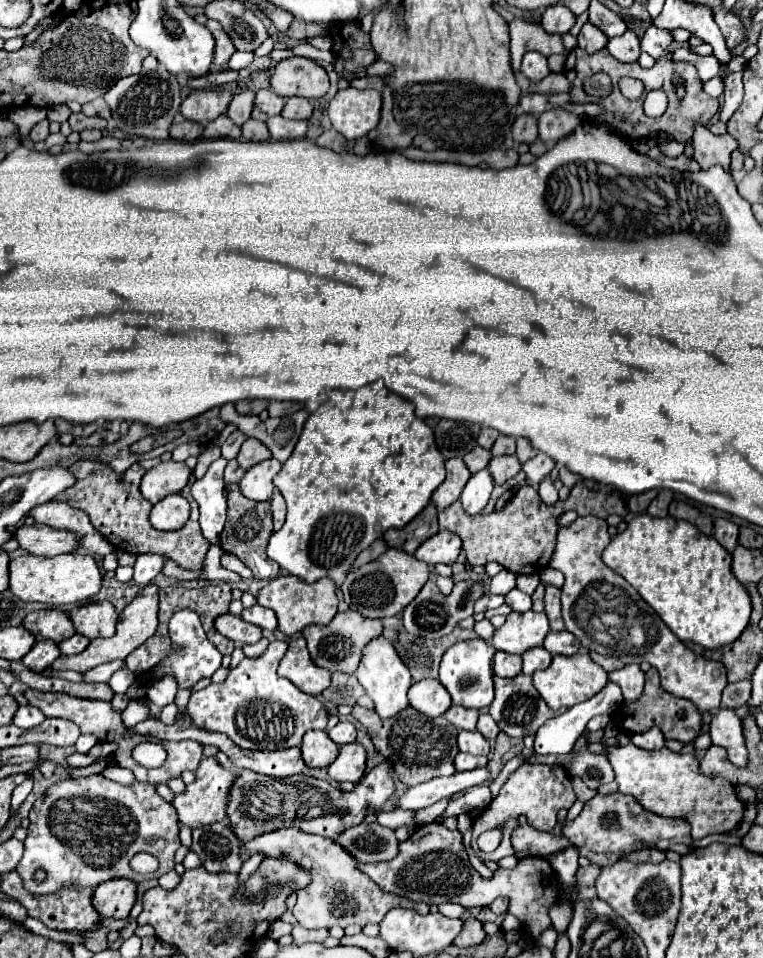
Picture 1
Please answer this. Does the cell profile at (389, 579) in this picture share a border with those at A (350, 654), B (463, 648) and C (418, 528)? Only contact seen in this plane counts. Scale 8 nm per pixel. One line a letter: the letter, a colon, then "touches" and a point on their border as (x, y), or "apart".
A: touches (362, 615)
B: apart
C: touches (400, 549)

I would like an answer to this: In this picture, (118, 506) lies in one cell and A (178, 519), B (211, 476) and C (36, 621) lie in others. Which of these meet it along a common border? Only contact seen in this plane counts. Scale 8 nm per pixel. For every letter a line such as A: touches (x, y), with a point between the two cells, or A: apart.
A: touches (160, 529)
B: touches (202, 534)
C: apart

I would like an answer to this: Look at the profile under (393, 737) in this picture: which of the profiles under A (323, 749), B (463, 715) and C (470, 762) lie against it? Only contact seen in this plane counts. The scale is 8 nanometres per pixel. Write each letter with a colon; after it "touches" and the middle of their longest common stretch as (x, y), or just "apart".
A: apart
B: touches (451, 722)
C: touches (453, 762)

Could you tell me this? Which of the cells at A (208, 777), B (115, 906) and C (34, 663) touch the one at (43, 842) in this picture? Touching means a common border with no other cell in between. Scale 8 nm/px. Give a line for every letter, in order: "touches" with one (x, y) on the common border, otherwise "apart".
A: touches (176, 813)
B: touches (117, 877)
C: apart

